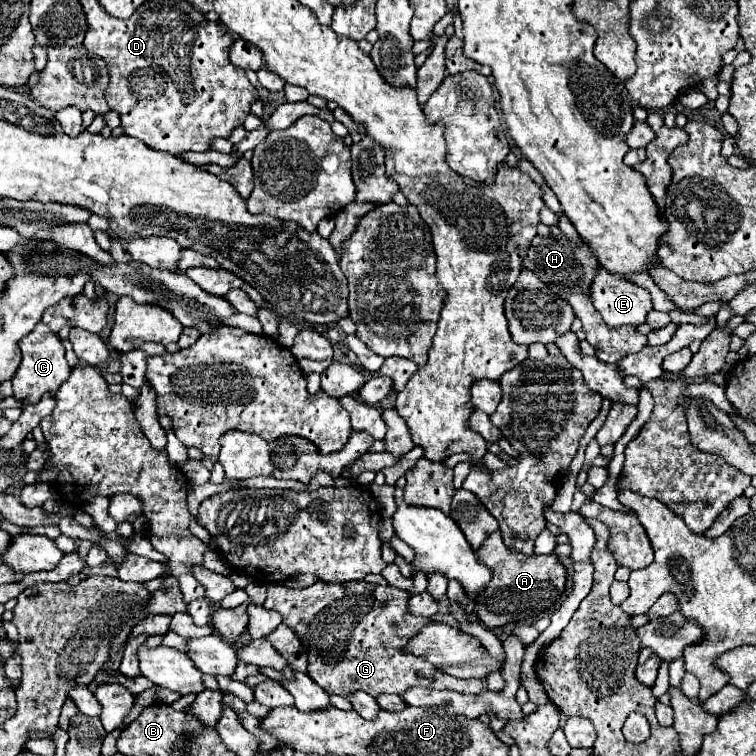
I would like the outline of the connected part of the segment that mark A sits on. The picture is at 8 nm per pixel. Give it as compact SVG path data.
M494 531L482 547L476 551L478 559L492 569L492 581L480 593L476 603L476 613L482 625L496 629L508 623L526 625L530 617L544 615L558 599L566 593L566 567L556 555L522 555L520 551L510 551L502 543L502 533Z

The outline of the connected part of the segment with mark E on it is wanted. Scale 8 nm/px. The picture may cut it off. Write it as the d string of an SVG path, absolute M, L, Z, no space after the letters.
M596 267L590 285L590 299L608 327L640 325L652 309L650 293L622 275L610 275L604 267Z

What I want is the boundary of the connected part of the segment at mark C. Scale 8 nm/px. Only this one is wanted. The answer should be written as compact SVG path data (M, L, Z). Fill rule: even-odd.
M42 321L20 341L22 349L22 363L12 379L14 397L24 405L36 405L44 393L56 395L58 387L68 379L70 365L64 357L64 345L56 333L52 333Z

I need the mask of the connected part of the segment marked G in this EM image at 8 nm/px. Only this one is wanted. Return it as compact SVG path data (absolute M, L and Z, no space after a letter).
M316 581L314 585L304 589L270 585L264 607L278 611L282 615L282 623L288 625L298 635L298 639L302 639L302 645L306 647L306 653L308 653L308 675L330 695L350 697L350 693L354 691L366 691L372 697L378 697L384 693L404 695L404 691L418 685L428 689L450 689L450 691L472 693L472 695L478 695L480 691L484 691L484 685L480 679L452 677L448 673L442 673L434 665L430 665L424 655L410 655L402 651L402 645L406 645L426 623L430 623L424 617L414 617L408 613L406 609L408 599L410 599L410 593L402 589L380 587L366 581L348 581L348 583L336 583L336 585Z

